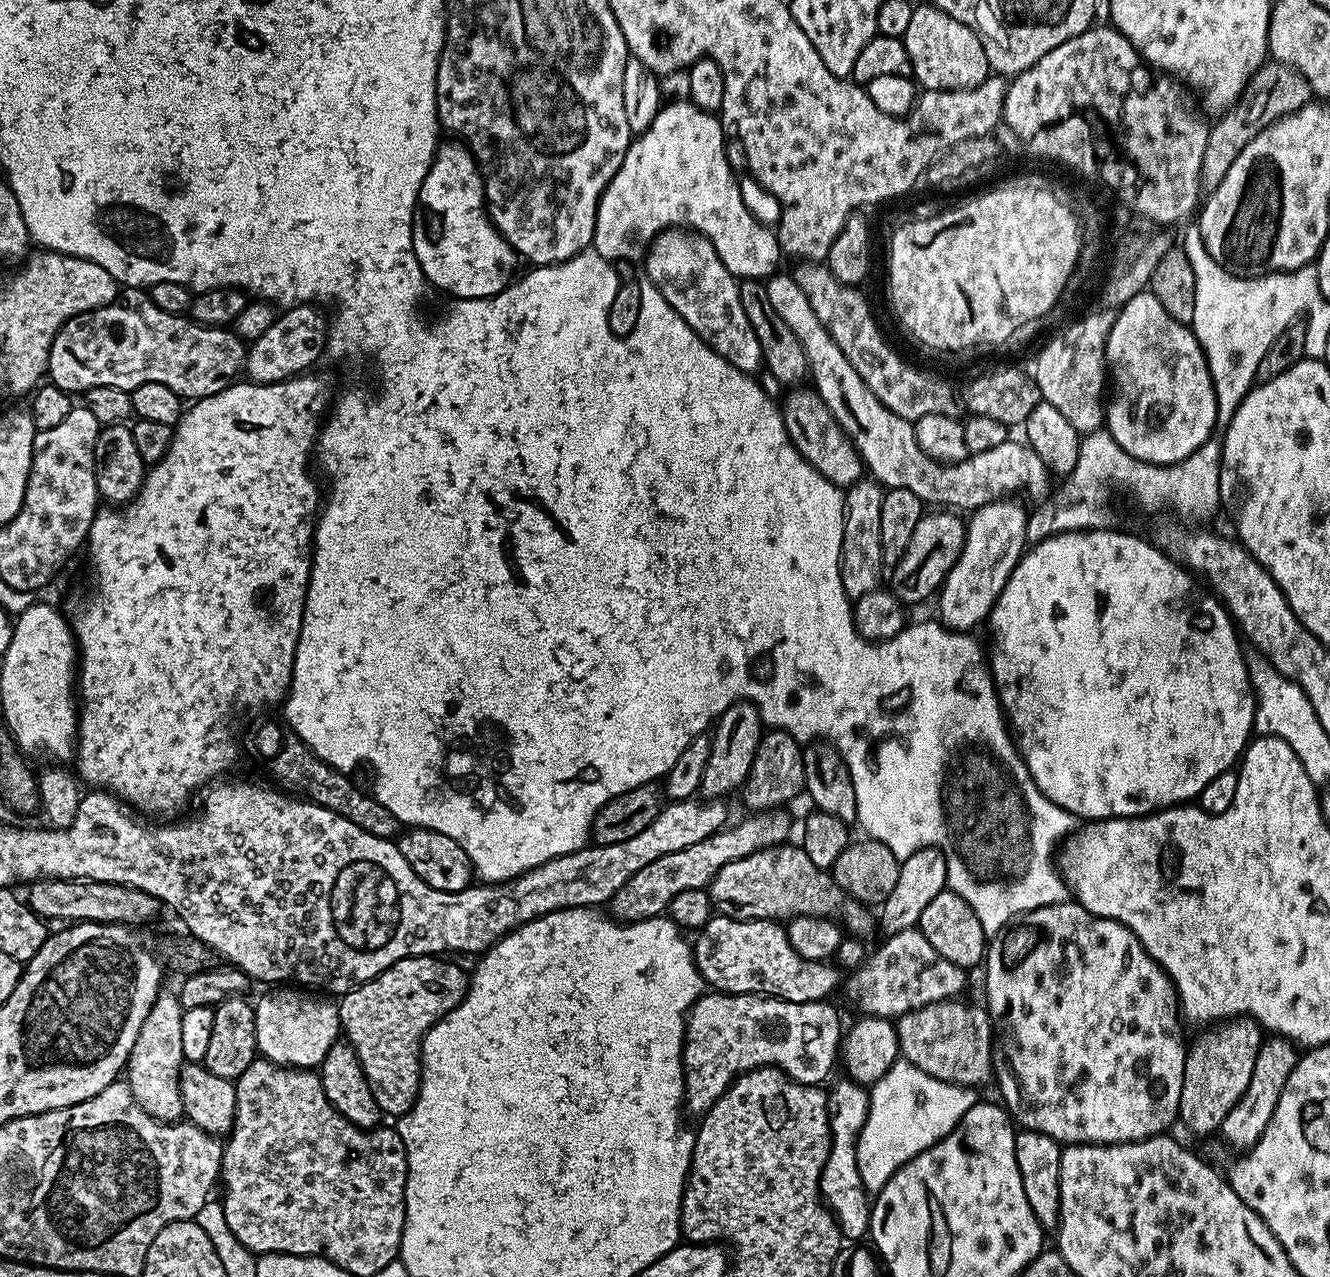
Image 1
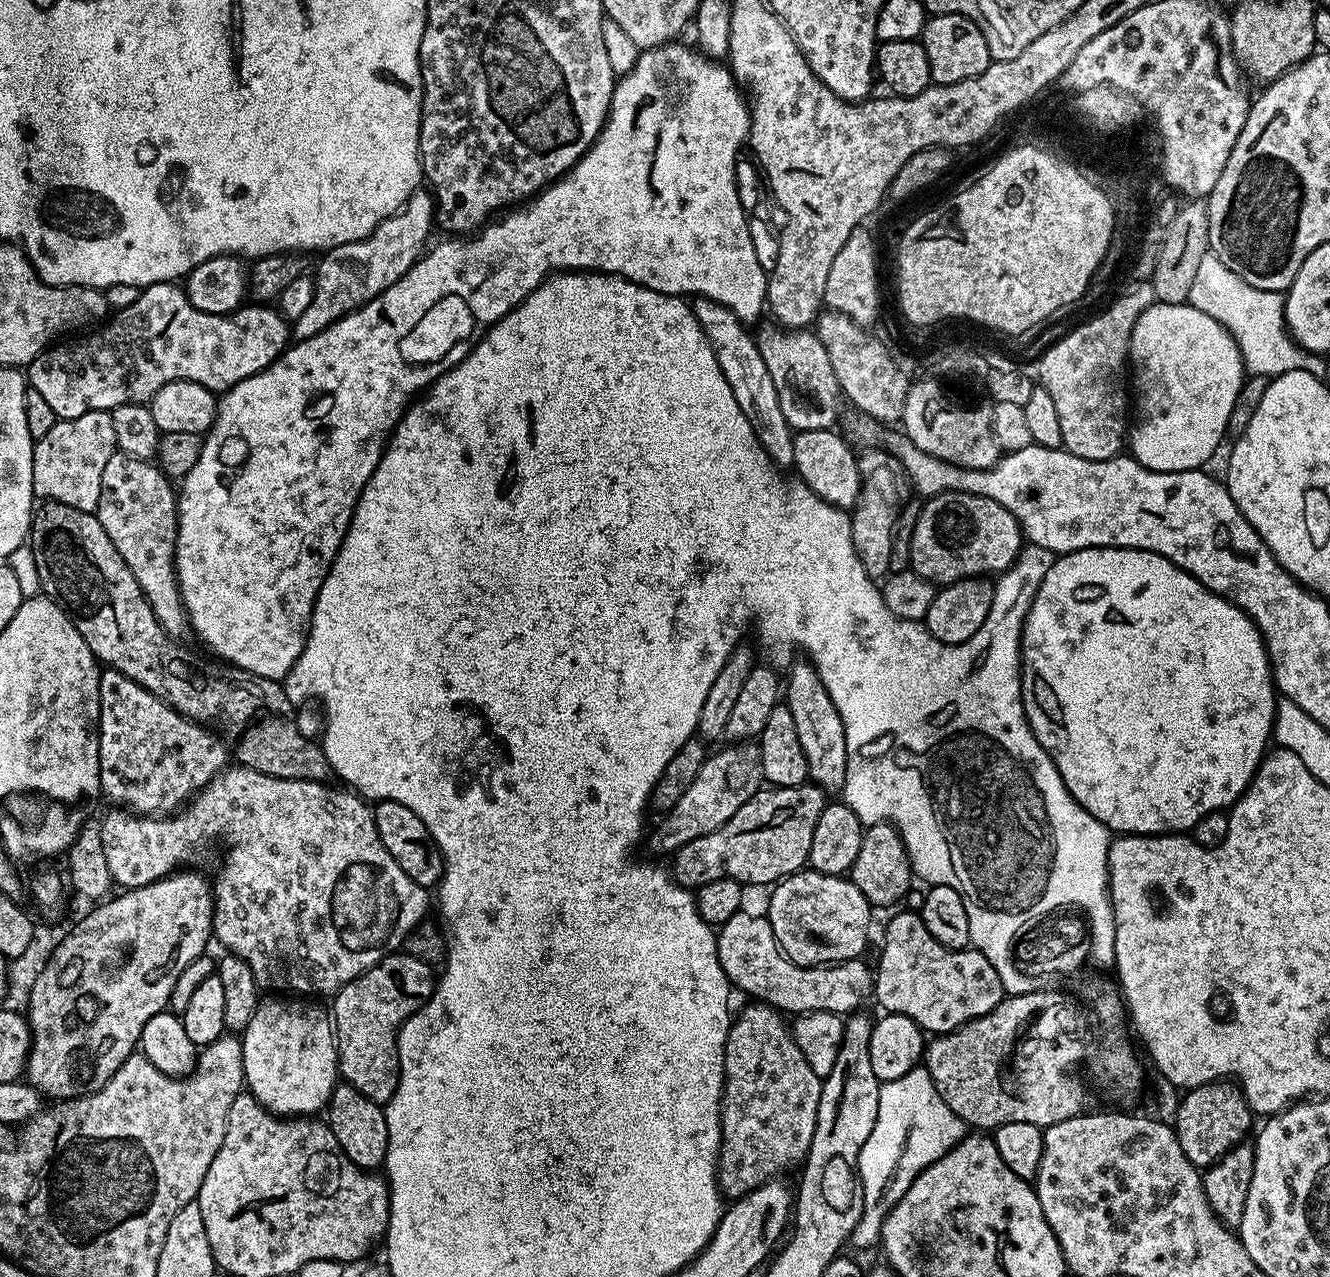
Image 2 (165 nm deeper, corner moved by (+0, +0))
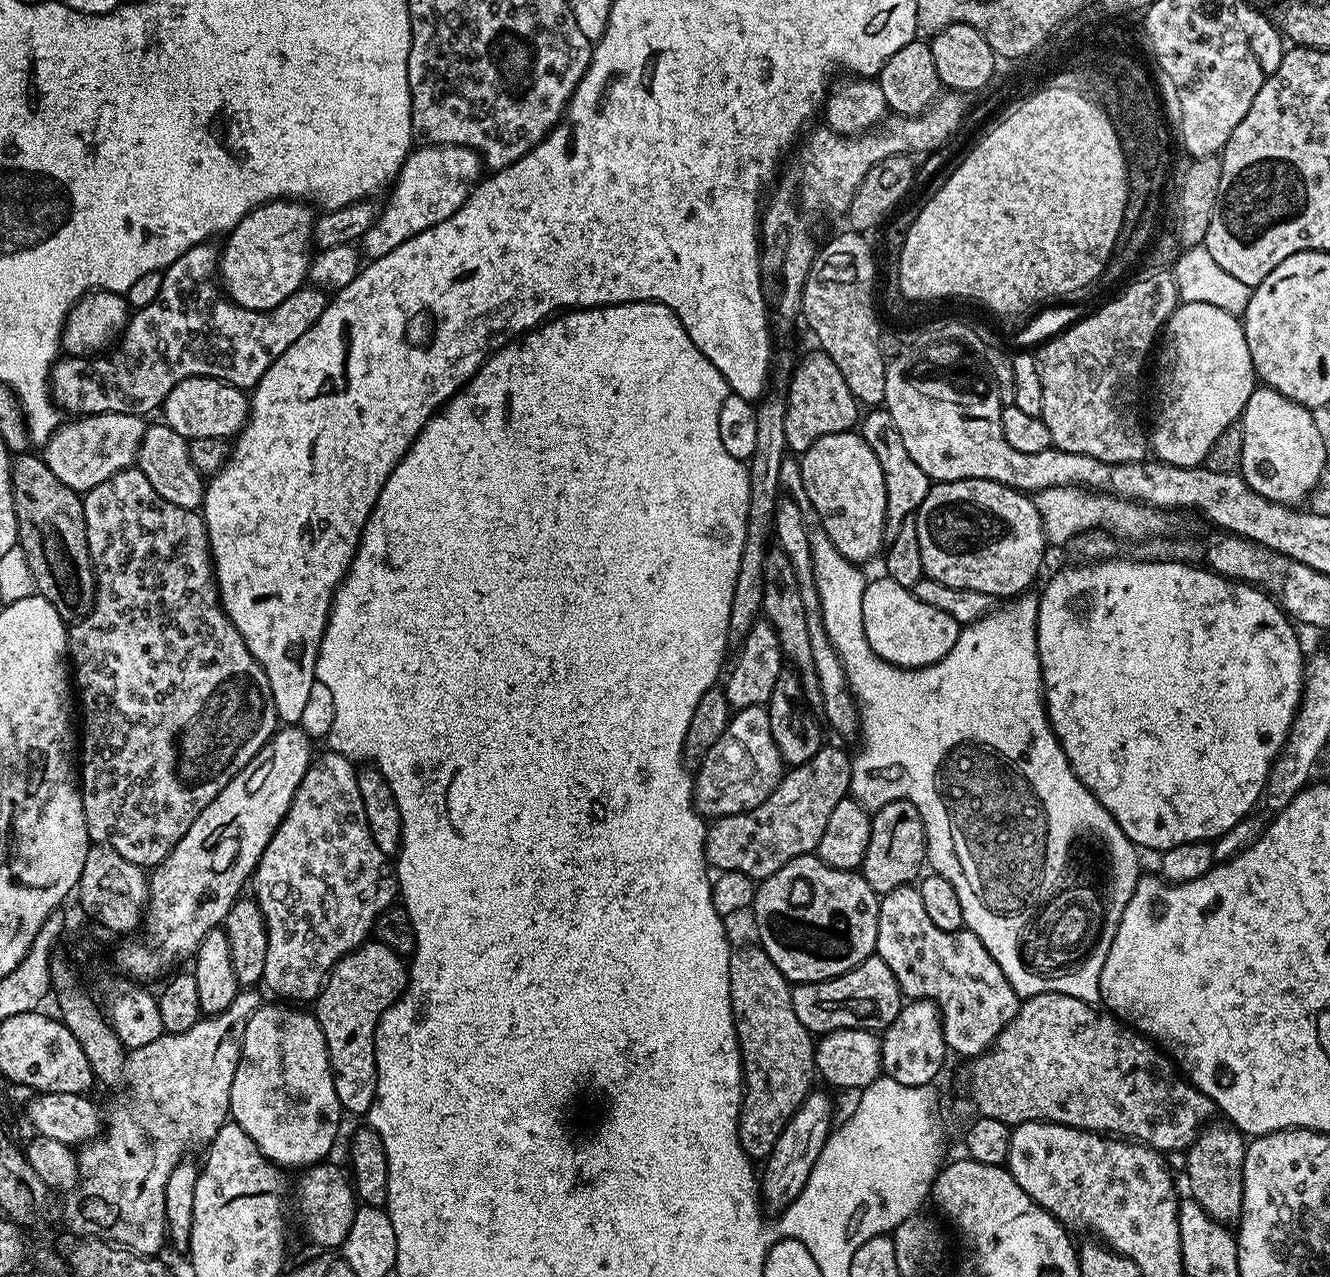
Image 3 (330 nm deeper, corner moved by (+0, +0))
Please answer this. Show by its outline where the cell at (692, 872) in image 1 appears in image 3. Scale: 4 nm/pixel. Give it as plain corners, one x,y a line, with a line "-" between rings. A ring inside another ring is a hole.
822,746
810,762
789,767
780,779
774,794
770,794
766,802
754,806
754,810
749,812
719,817
713,823
716,825
708,828
708,837
704,840
704,856
708,859
709,865
720,872
741,872
751,880
765,880
770,874
782,870
786,862
815,853
834,806
846,799
851,786
852,762
849,753
844,753
840,748

